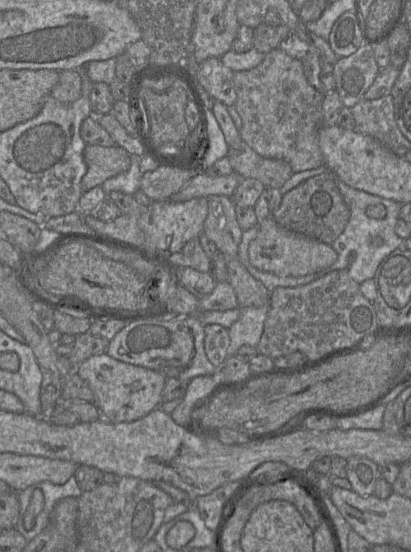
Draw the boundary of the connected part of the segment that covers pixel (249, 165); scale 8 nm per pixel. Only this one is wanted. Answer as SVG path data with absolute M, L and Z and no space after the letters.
M243 140L229 146L227 158L234 172L242 178L257 179L266 188L280 189L294 174L288 162L264 158Z

